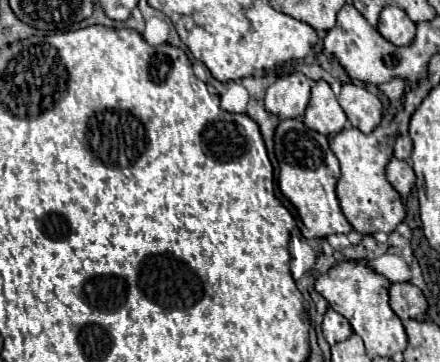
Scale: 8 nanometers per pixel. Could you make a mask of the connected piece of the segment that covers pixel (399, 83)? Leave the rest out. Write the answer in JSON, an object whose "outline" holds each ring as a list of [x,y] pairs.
{"outline":[[[392,79],[388,83],[382,83],[380,85],[380,91],[388,97],[388,99],[400,99],[402,97],[402,91],[404,91],[404,79]]]}

